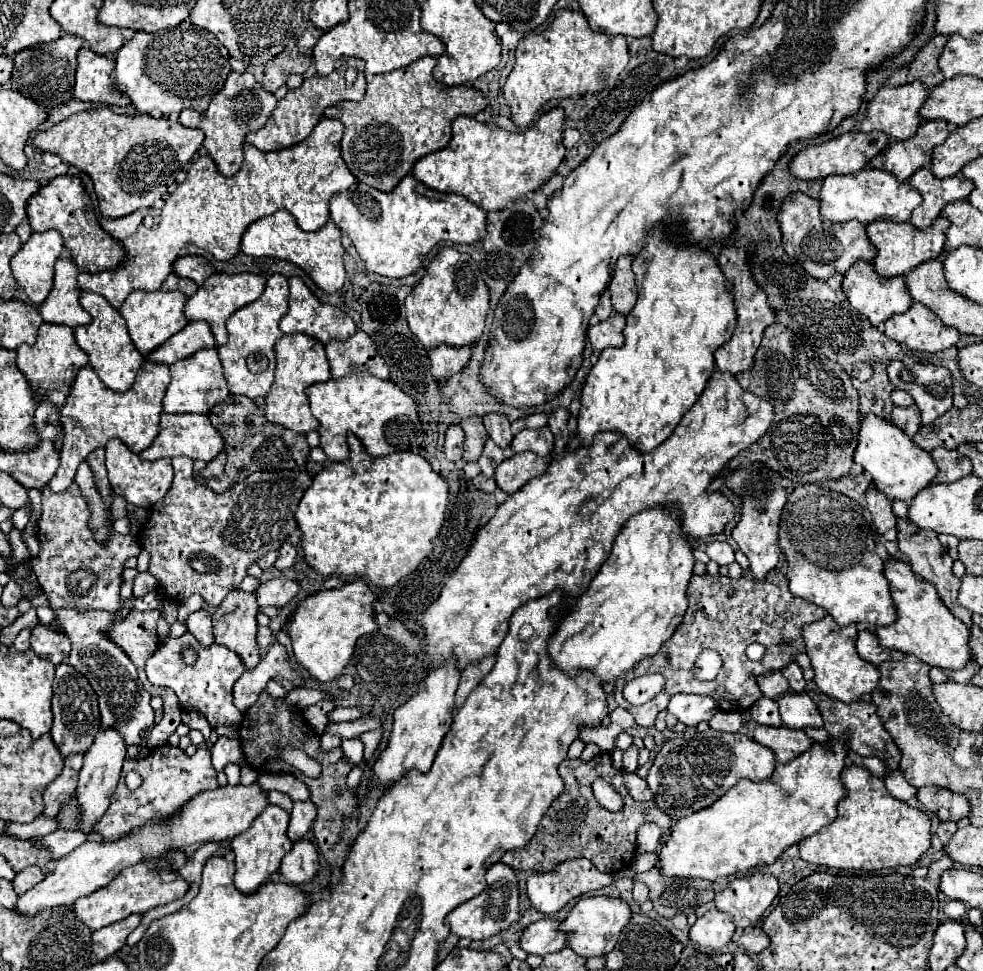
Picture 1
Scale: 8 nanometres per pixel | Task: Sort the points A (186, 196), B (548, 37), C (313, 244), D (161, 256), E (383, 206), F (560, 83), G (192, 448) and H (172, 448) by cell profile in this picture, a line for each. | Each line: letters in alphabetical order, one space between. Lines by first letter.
A D
B F
C
E
G H

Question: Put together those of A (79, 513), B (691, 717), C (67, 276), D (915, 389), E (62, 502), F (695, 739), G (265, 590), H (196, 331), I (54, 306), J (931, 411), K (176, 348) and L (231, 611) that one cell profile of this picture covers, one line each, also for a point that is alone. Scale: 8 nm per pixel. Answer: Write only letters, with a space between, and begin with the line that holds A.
A E
B
C I
D J
F
G
H K
L

